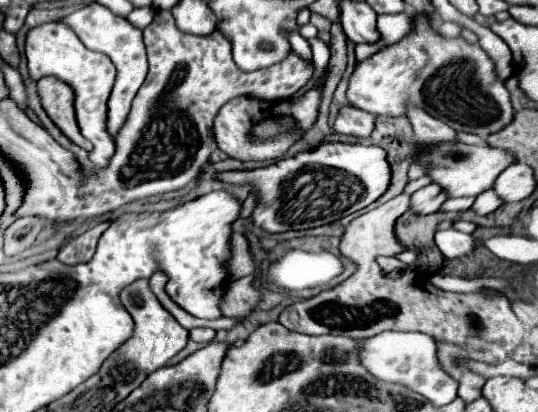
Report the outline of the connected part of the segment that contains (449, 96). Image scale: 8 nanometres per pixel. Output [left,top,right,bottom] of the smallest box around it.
[346,16,514,138]

